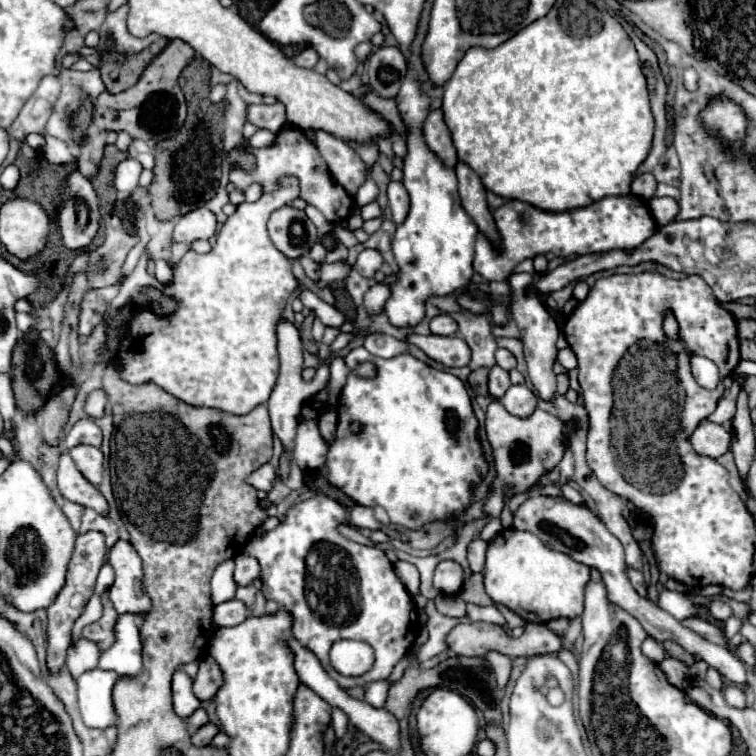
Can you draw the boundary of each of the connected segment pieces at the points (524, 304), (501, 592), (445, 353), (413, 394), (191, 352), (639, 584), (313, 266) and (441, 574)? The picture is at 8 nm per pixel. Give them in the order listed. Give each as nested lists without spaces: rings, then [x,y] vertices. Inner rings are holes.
[[[511,274],[509,284],[511,284],[511,314],[515,324],[521,330],[521,342],[523,342],[523,350],[525,350],[525,360],[527,360],[527,370],[529,370],[529,378],[533,382],[533,388],[537,390],[541,400],[551,402],[555,396],[555,372],[553,372],[553,362],[557,356],[557,322],[551,318],[551,314],[547,312],[545,304],[529,292],[529,284],[533,282],[531,274]]]
[[[511,528],[497,534],[487,548],[483,584],[493,602],[499,602],[525,622],[549,622],[561,616],[573,618],[583,612],[583,586],[589,578],[585,564],[533,541],[530,532]]]
[[[409,334],[407,342],[423,350],[431,360],[449,368],[467,366],[467,362],[471,360],[471,350],[467,350],[467,344],[459,336]]]
[[[359,346],[345,356],[349,370],[355,370],[363,362],[375,364],[375,376],[359,378],[353,372],[347,376],[347,384],[339,396],[337,434],[327,454],[329,482],[361,506],[383,506],[389,520],[405,528],[421,528],[431,520],[465,512],[471,498],[471,484],[479,482],[487,472],[487,462],[481,456],[477,440],[477,418],[471,410],[465,384],[451,374],[423,364],[411,354],[383,360]],[[353,422],[361,426],[357,434],[351,432]]]
[[[283,178],[283,186],[279,186],[279,190],[275,190],[275,194],[265,194],[261,196],[257,202],[253,204],[239,204],[237,210],[225,220],[219,236],[217,236],[217,242],[213,244],[211,252],[207,254],[197,254],[193,250],[189,250],[179,266],[175,268],[175,280],[171,286],[165,288],[165,294],[175,294],[175,298],[179,298],[177,302],[177,310],[171,314],[171,316],[157,316],[153,314],[148,308],[136,308],[128,323],[128,330],[125,334],[125,338],[122,339],[118,354],[116,355],[117,361],[121,364],[121,376],[123,380],[131,382],[131,384],[143,384],[143,382],[155,382],[157,386],[163,386],[163,390],[167,390],[169,394],[173,394],[175,398],[187,402],[187,404],[193,404],[193,406],[211,406],[211,408],[219,408],[219,410],[225,410],[225,412],[231,412],[231,414],[247,414],[251,412],[255,406],[259,404],[265,404],[269,400],[271,390],[277,382],[277,376],[279,376],[279,354],[277,354],[277,324],[279,324],[279,318],[283,314],[283,308],[287,304],[287,296],[299,286],[297,280],[293,278],[291,274],[291,262],[287,262],[287,258],[283,258],[283,254],[273,246],[269,234],[267,234],[267,218],[271,216],[273,210],[285,206],[287,202],[299,198],[299,184],[295,182],[295,178]]]
[[[627,568],[627,578],[629,578],[631,586],[637,590],[637,594],[645,598],[645,596],[647,596],[647,586],[645,586],[645,582],[643,582],[643,574],[641,574],[641,570]]]
[[[306,255],[301,256],[299,260],[307,276],[314,282],[317,281],[319,279],[320,265],[307,258]]]
[[[441,562],[435,570],[435,588],[439,588],[445,594],[457,594],[461,590],[463,582],[463,570],[455,562]]]

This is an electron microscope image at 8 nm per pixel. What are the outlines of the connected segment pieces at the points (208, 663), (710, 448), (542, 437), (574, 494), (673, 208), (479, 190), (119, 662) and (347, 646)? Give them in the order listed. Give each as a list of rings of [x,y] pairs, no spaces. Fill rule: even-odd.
[[[203,656],[199,664],[197,678],[193,682],[193,692],[199,700],[209,700],[217,694],[217,690],[223,686],[223,672],[219,664],[211,656]]]
[[[705,420],[691,434],[691,444],[697,454],[709,456],[709,458],[719,458],[731,448],[731,438],[733,438],[733,434],[729,430],[725,430],[721,424],[713,424],[713,422]]]
[[[493,400],[485,410],[485,434],[487,434],[489,446],[493,448],[495,470],[499,476],[509,478],[509,480],[519,480],[519,482],[491,482],[489,494],[483,504],[485,512],[499,518],[507,498],[527,492],[547,472],[551,472],[565,454],[563,438],[567,436],[567,432],[569,432],[567,424],[563,424],[557,416],[553,416],[541,408],[535,408],[535,412],[527,418],[519,418],[519,416],[509,414],[499,400]],[[505,486],[509,488],[507,492],[503,490]]]
[[[563,486],[561,488],[563,490],[563,496],[569,500],[569,502],[573,502],[573,504],[577,504],[577,506],[585,506],[585,508],[589,508],[589,502],[587,502],[587,498],[577,490],[577,488],[573,488],[573,486]]]
[[[651,198],[649,208],[651,208],[651,214],[653,214],[653,218],[657,220],[659,226],[673,222],[677,212],[679,212],[677,200],[673,200],[673,198]]]
[[[465,162],[455,164],[455,174],[459,180],[459,196],[463,202],[463,208],[473,218],[479,230],[487,230],[491,238],[495,238],[495,230],[491,230],[491,212],[487,208],[485,200],[485,188],[481,184],[481,178],[475,170],[471,170]]]
[[[121,614],[115,630],[117,630],[117,644],[113,644],[109,650],[101,652],[99,668],[113,670],[119,676],[135,678],[143,668],[141,640],[139,640],[139,628],[135,624],[135,616]]]
[[[337,640],[329,652],[331,664],[343,676],[361,676],[373,662],[371,646],[359,640]]]

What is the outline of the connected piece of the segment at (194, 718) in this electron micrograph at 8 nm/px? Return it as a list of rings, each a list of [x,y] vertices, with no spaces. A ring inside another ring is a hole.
[[[203,708],[195,710],[195,714],[191,714],[191,718],[187,718],[187,724],[191,726],[191,730],[201,728],[201,726],[203,726],[203,724],[207,724],[207,722],[209,722],[209,716],[207,716],[207,712],[205,712]]]

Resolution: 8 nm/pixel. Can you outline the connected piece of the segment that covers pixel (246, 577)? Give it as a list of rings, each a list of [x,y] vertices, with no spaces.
[[[239,554],[235,560],[235,574],[233,580],[237,586],[249,586],[253,580],[259,578],[259,562],[247,554]]]

